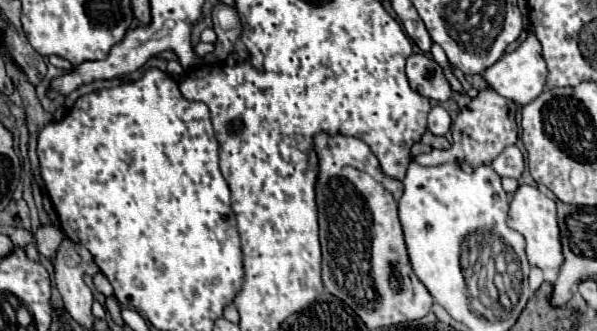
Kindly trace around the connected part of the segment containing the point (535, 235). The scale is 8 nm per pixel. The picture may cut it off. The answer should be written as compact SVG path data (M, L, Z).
M521 184L511 200L507 226L521 232L527 240L527 258L531 266L539 268L559 268L561 266L561 242L559 242L559 230L557 230L557 212L555 202L547 198L543 192L539 192L537 186Z

